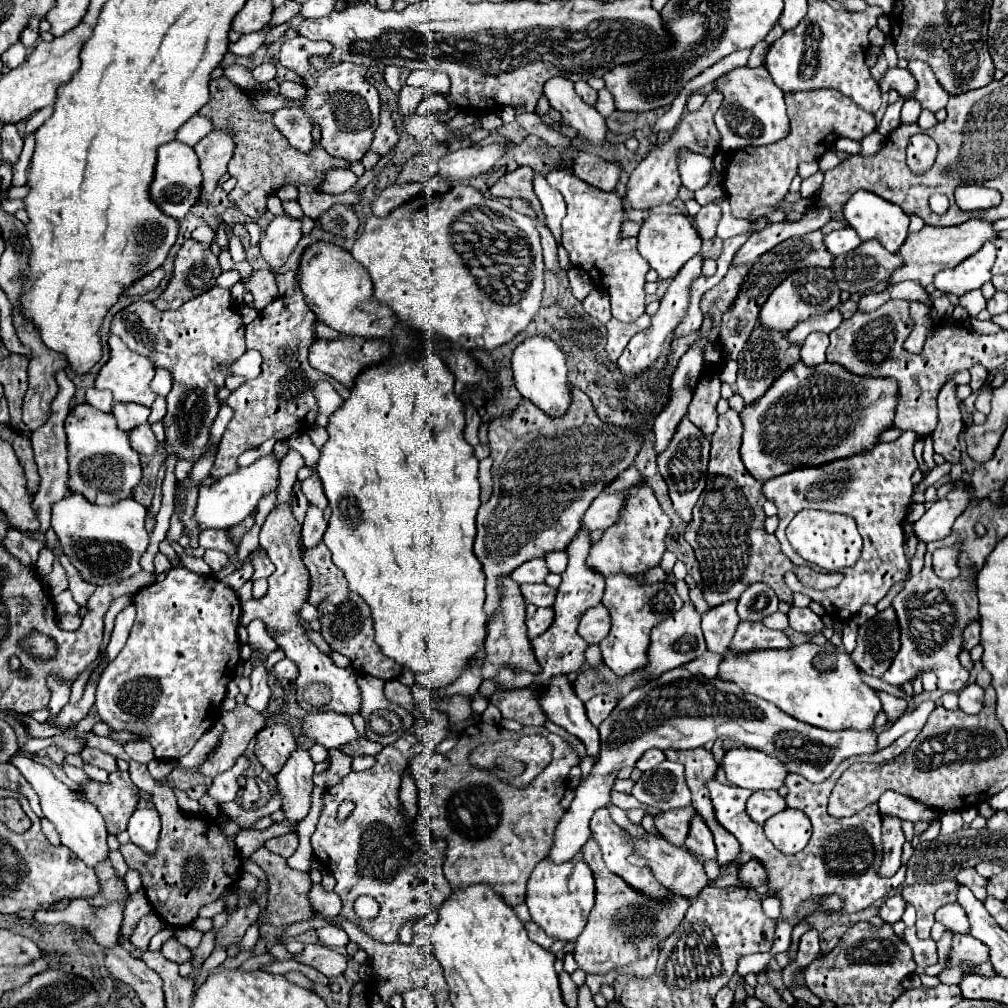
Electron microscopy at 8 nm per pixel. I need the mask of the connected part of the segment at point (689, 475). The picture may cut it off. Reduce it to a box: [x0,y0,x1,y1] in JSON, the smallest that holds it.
[657,418,709,524]

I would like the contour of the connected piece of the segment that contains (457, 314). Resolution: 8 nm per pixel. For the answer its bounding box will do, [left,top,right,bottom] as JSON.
[351,184,543,350]

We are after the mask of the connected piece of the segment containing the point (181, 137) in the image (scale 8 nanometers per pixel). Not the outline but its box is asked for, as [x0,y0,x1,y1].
[177,114,213,146]

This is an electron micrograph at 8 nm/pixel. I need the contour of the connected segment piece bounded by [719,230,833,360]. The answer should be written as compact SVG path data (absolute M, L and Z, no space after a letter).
M819 230L809 232L805 236L799 238L789 238L789 242L765 252L751 268L749 274L743 280L743 286L737 294L737 298L733 300L733 304L729 306L729 312L723 314L721 318L721 330L719 330L719 346L723 352L723 360L735 360L737 354L743 350L745 342L749 340L755 324L757 324L757 316L761 306L765 304L765 300L769 298L769 294L793 272L793 264L795 270L799 268L807 268L807 266L825 266L831 268L833 256L827 252L825 244L823 244L823 234Z

